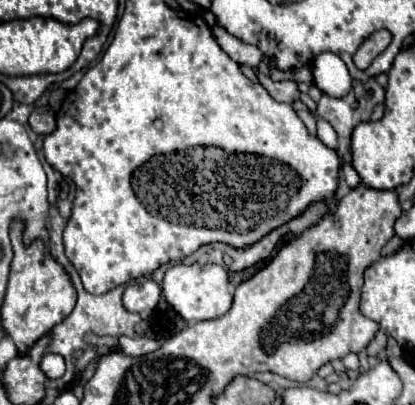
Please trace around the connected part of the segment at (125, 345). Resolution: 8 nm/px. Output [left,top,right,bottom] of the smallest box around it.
[120,336,160,357]

